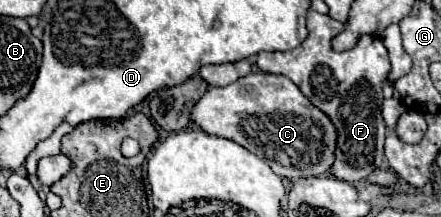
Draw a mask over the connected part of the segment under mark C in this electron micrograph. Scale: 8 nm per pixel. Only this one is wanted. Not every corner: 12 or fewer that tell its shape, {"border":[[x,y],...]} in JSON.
{"border":[[285,76],[209,88],[191,120],[291,180],[331,172],[331,118]]}

